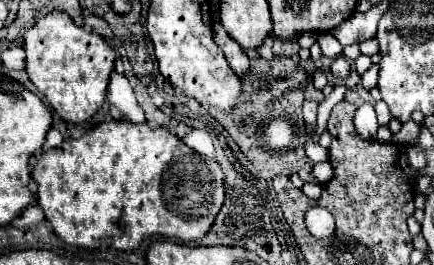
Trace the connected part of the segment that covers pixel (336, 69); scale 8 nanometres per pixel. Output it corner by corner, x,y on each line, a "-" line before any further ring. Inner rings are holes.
337,56
337,58
331,62
331,72
333,72
335,76
349,76
351,64
349,64
343,56

